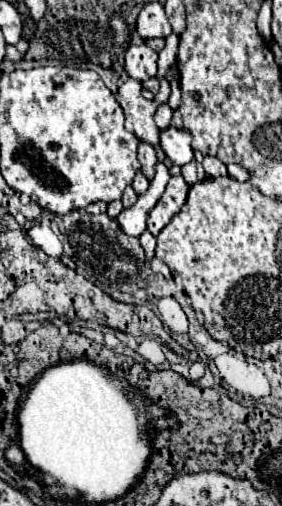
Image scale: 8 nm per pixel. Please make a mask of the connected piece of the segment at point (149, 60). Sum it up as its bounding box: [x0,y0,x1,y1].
[124,44,158,82]

